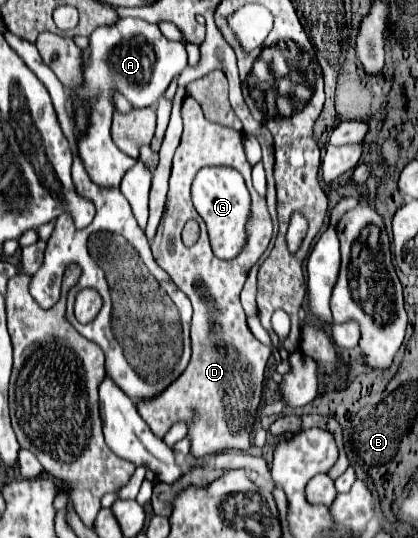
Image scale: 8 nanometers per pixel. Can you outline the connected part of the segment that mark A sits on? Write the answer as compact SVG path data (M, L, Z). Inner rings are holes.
M118 19L112 25L96 27L88 37L90 45L82 49L84 57L84 81L70 93L70 105L76 109L80 101L90 105L88 127L78 135L78 157L92 177L94 183L102 187L118 187L122 175L136 163L136 159L124 155L110 137L112 115L116 111L114 93L122 93L132 107L150 107L154 105L170 81L180 75L180 71L188 65L184 43L170 41L162 35L158 25L140 21L140 19Z

